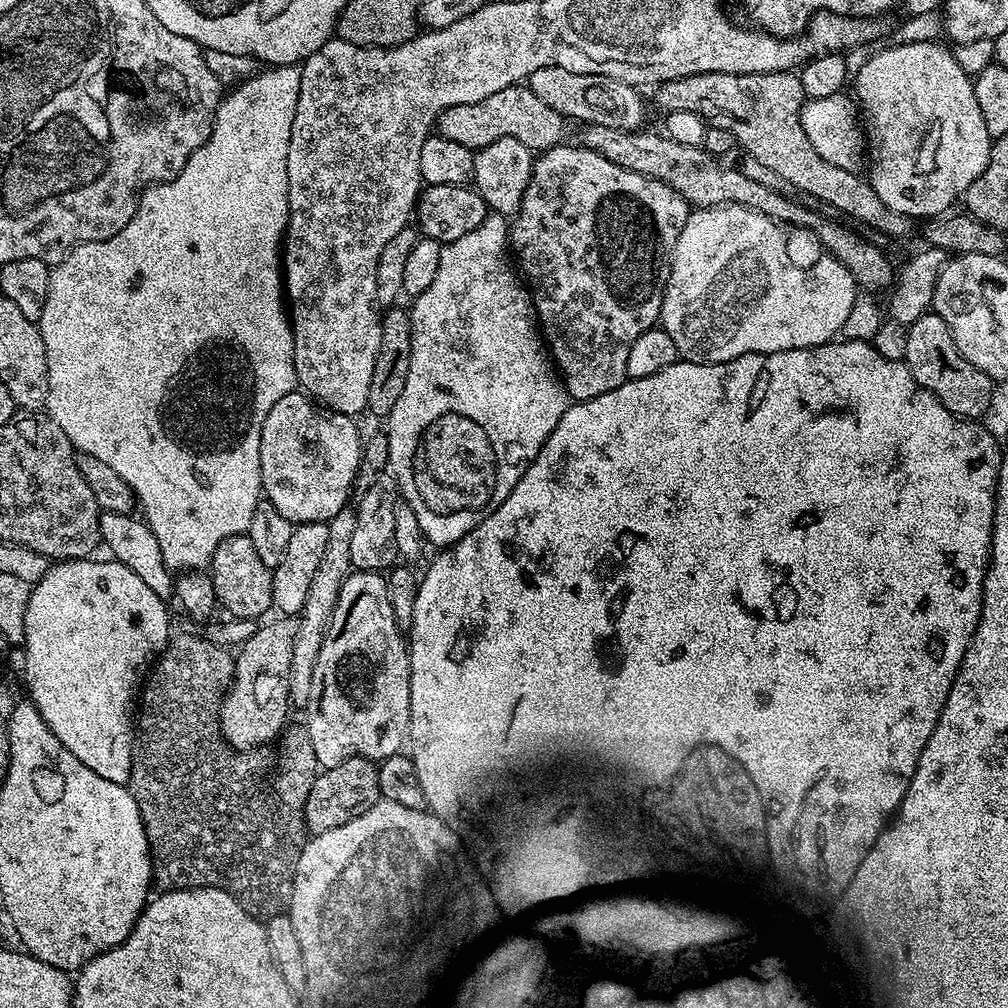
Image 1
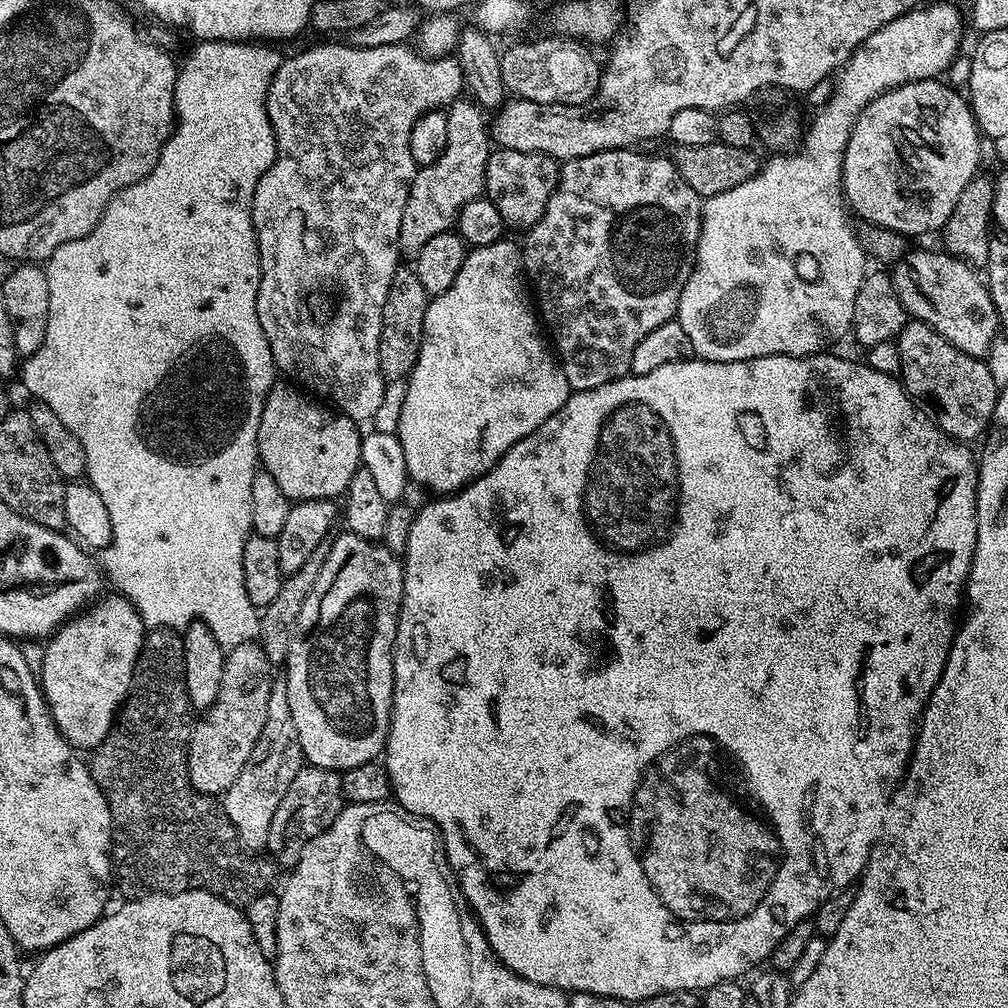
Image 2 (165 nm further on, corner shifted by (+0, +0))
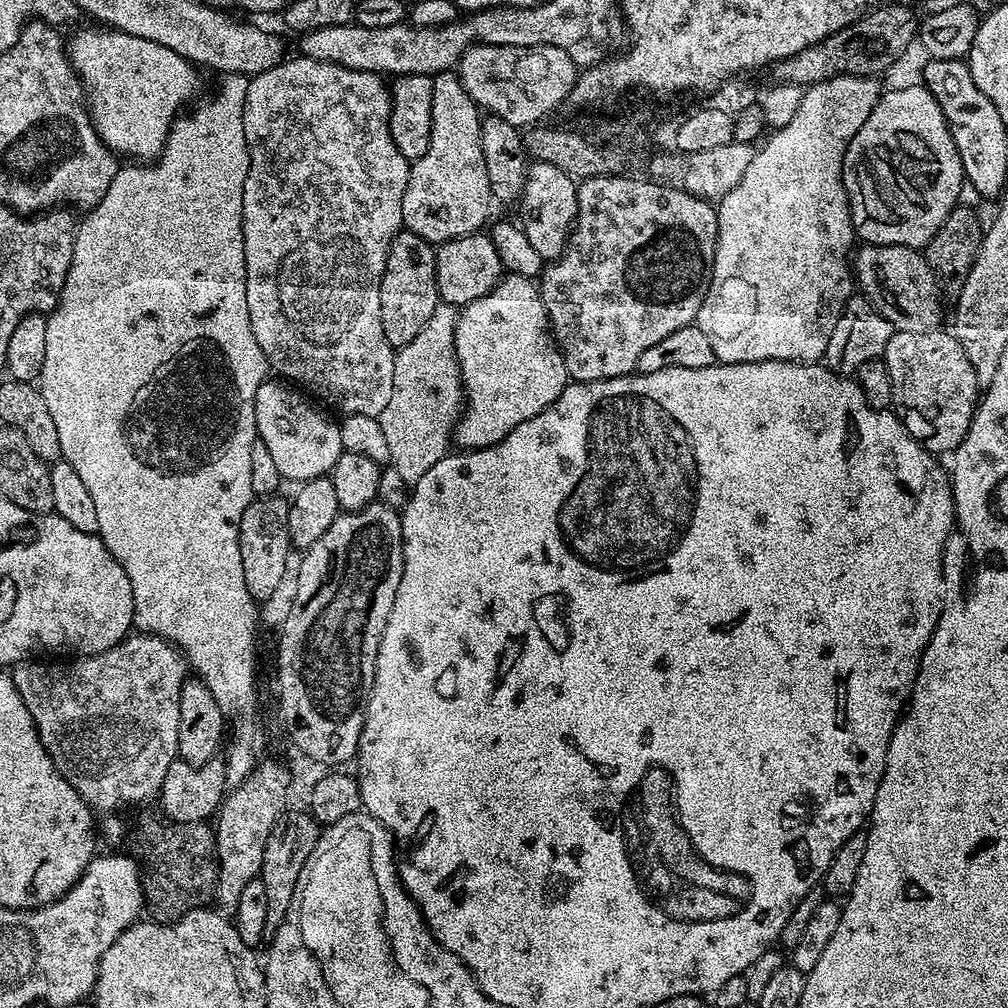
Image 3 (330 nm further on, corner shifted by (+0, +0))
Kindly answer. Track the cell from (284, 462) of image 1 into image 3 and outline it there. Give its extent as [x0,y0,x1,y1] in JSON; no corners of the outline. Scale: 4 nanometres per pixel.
[254,379,345,482]

